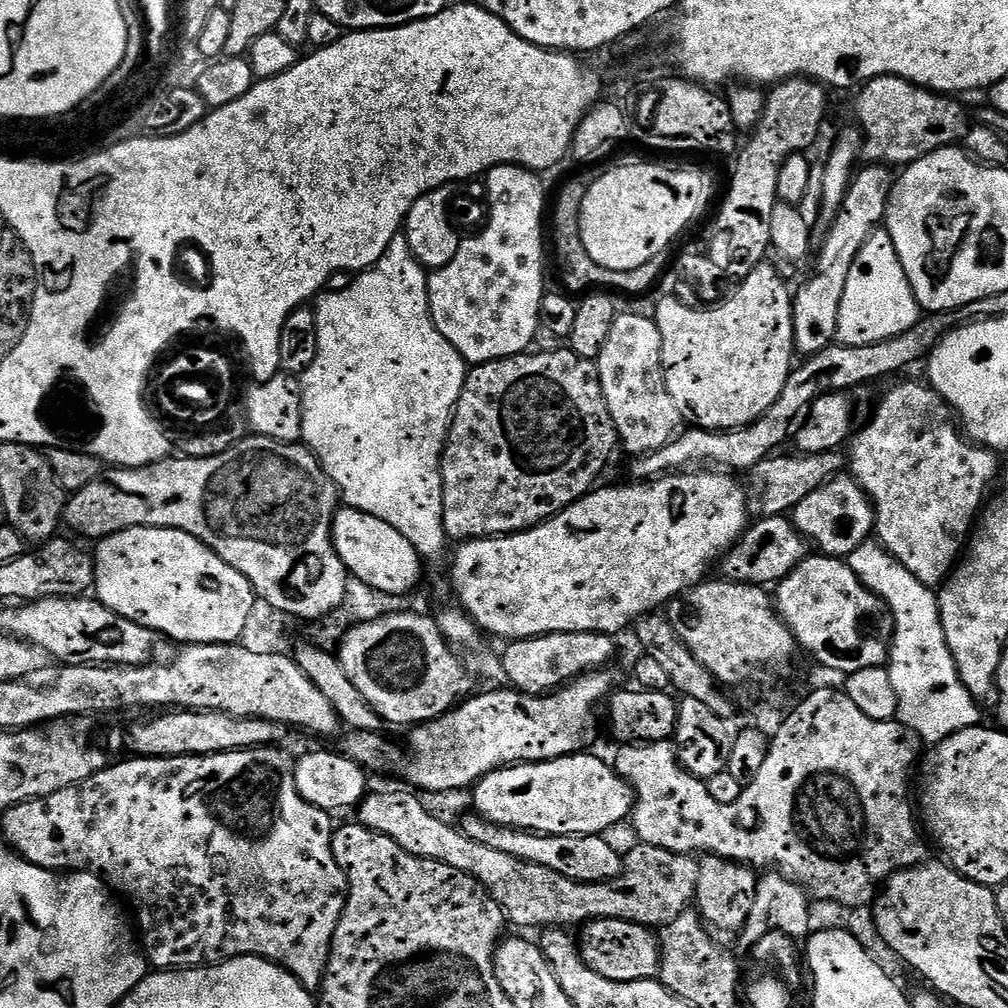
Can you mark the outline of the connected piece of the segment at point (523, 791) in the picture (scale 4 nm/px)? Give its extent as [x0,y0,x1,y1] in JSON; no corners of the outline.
[471,751,636,836]

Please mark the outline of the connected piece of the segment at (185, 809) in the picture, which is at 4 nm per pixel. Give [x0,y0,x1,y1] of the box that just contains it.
[3,746,348,990]

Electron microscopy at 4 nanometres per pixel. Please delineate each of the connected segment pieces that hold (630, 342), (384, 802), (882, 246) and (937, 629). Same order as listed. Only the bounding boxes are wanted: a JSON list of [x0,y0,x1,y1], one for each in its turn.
[[594,312,682,457],[358,790,700,930],[836,230,922,346],[846,542,981,746]]

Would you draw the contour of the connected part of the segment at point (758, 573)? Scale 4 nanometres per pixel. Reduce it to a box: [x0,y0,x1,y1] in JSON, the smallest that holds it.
[718,515,810,586]

